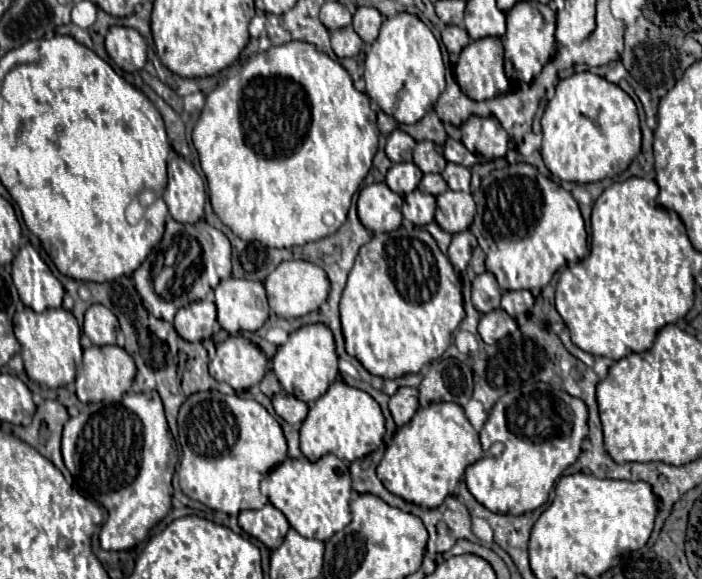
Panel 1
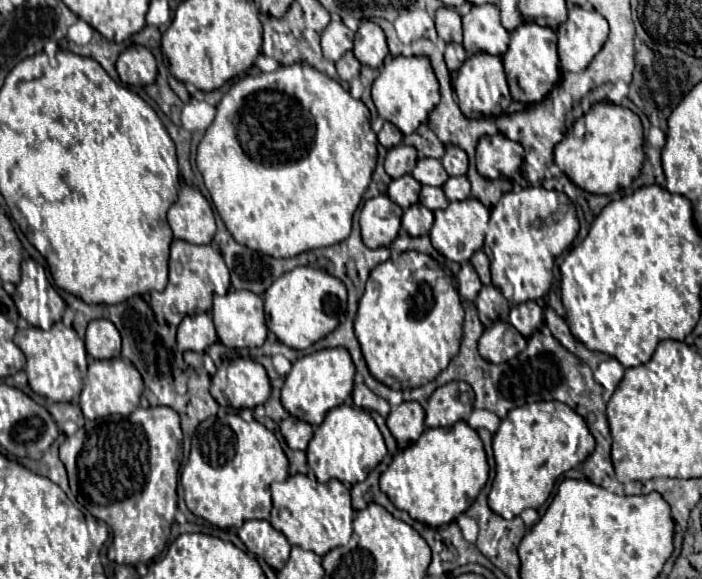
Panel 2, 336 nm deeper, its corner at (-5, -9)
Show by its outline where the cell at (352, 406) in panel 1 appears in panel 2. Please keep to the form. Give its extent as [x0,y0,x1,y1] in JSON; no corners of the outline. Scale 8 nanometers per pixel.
[307,405,387,485]

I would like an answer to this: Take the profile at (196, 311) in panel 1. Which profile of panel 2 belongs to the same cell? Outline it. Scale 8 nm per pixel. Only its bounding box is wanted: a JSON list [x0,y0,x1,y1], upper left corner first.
[177,313,217,353]

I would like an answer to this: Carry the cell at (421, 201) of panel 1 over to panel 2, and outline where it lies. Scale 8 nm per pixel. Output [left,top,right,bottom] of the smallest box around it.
[401,203,433,237]

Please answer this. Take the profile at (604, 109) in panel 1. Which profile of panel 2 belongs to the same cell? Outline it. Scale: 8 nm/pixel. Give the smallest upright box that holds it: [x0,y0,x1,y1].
[555,101,644,195]

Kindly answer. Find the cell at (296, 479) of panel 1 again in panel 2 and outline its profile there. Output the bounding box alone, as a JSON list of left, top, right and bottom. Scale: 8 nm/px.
[271,475,353,555]

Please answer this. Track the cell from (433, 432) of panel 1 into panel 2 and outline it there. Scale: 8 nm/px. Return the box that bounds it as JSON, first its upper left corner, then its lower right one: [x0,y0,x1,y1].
[381,421,489,527]

